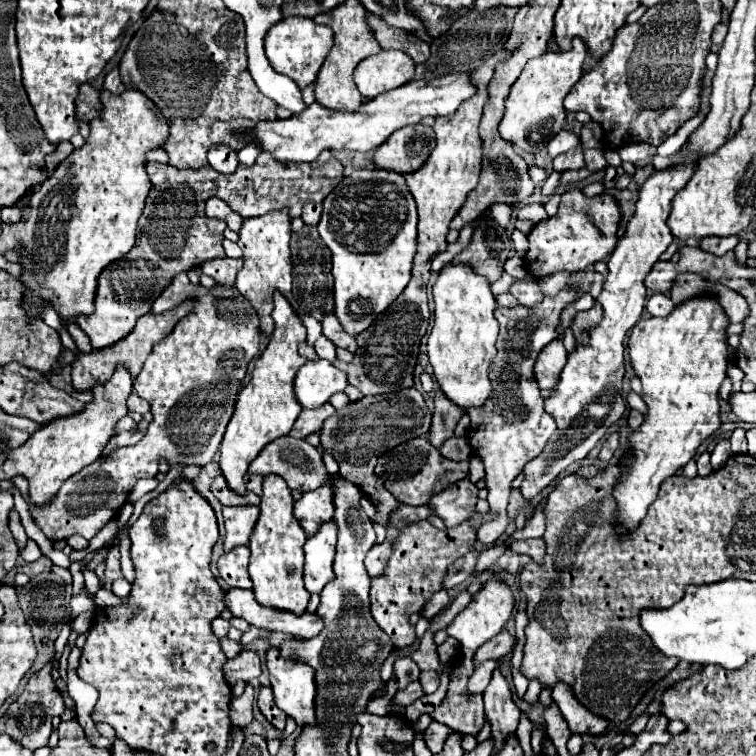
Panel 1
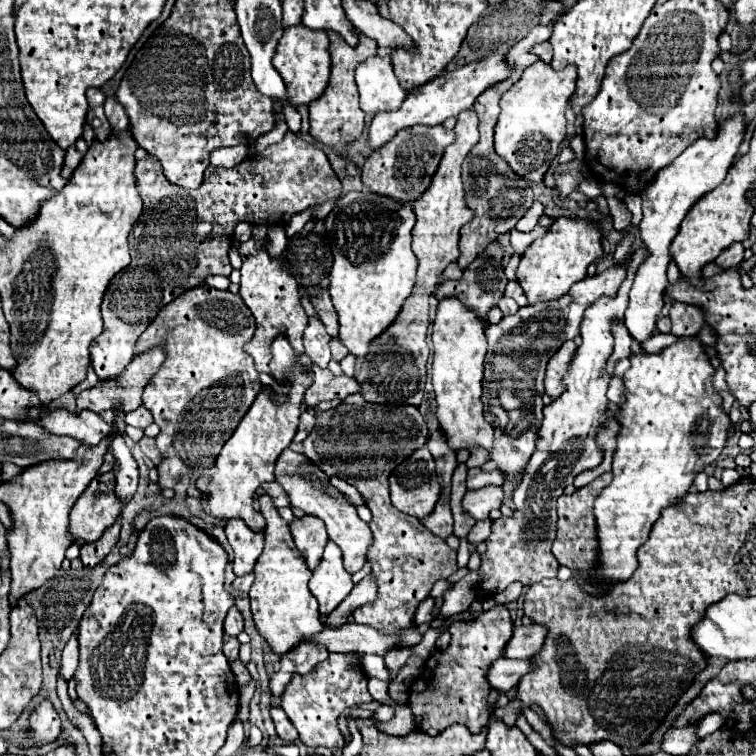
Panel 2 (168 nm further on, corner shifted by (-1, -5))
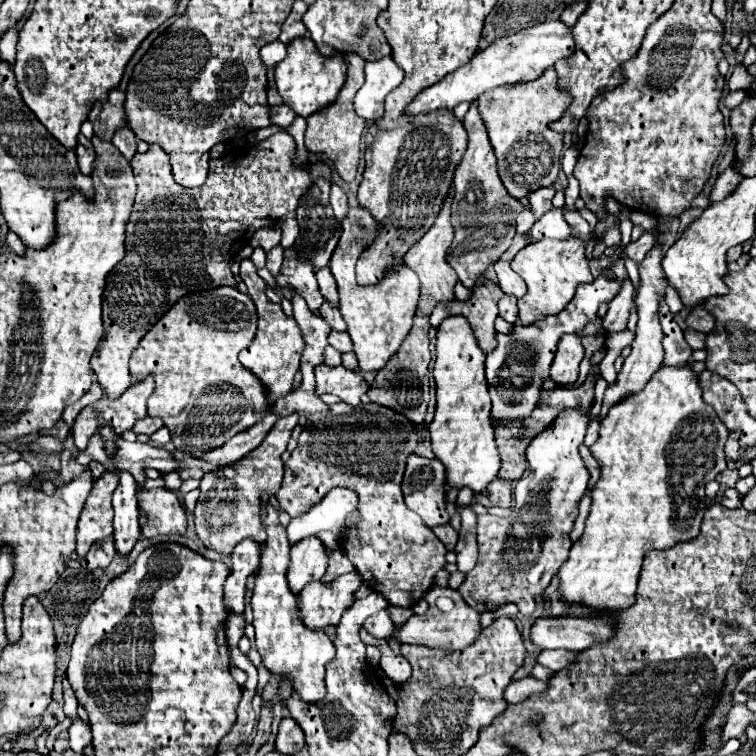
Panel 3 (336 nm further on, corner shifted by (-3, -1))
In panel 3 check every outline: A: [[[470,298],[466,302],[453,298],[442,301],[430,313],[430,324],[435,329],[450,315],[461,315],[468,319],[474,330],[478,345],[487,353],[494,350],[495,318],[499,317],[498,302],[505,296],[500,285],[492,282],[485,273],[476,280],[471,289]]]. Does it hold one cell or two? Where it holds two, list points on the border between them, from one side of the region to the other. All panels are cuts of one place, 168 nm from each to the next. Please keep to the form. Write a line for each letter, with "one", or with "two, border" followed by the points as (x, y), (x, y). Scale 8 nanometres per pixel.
A: one

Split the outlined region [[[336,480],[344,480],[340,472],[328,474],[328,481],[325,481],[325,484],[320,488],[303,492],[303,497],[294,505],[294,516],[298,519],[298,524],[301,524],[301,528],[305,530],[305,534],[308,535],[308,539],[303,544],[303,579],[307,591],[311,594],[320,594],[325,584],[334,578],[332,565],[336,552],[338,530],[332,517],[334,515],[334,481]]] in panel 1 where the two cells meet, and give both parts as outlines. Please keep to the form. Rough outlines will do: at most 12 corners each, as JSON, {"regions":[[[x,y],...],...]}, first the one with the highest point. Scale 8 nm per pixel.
{"regions":[[[328,474],[320,488],[303,492],[294,516],[312,536],[334,515],[334,481]],[[335,520],[303,544],[307,591],[320,594],[334,578]]]}

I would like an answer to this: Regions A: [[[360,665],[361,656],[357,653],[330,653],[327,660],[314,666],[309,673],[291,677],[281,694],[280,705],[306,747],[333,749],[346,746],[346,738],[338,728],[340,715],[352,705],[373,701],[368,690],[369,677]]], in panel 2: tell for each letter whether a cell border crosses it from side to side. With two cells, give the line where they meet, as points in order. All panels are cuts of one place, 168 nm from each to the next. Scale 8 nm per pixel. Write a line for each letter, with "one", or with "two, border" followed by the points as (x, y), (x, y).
A: one

